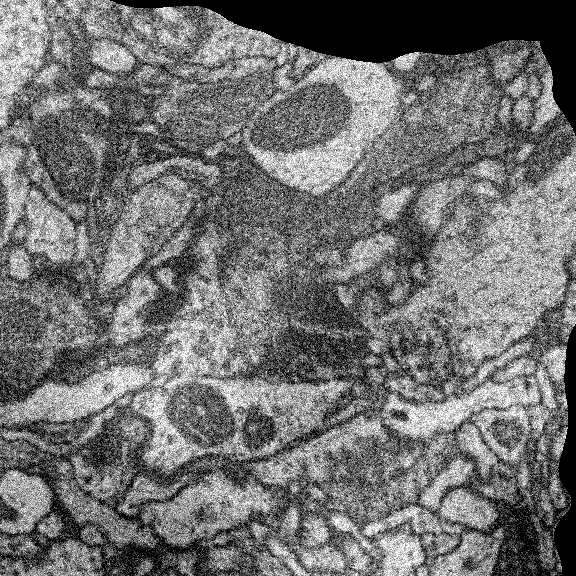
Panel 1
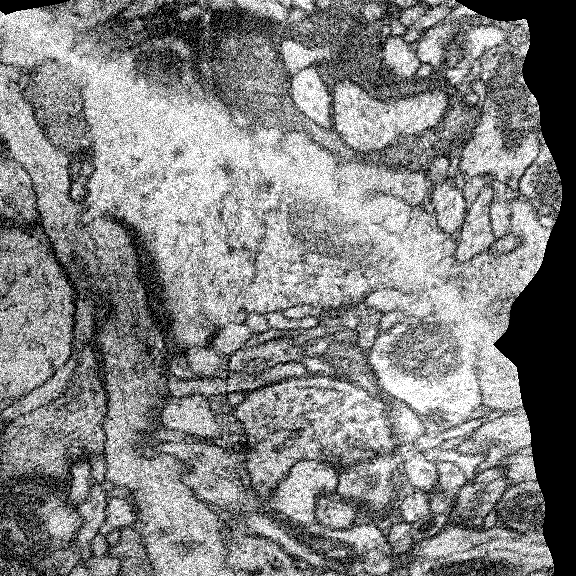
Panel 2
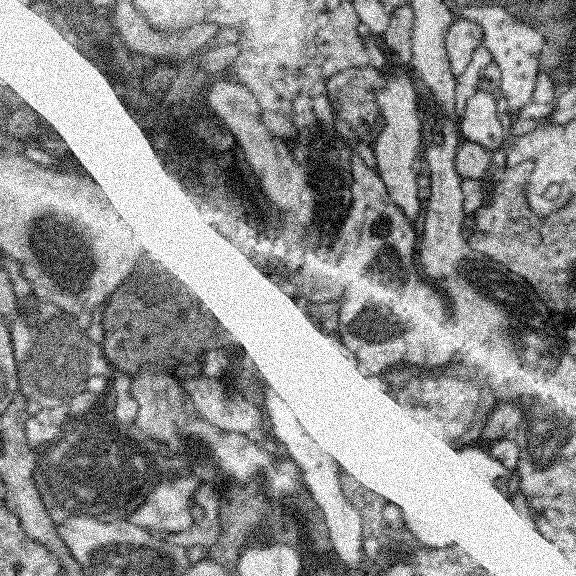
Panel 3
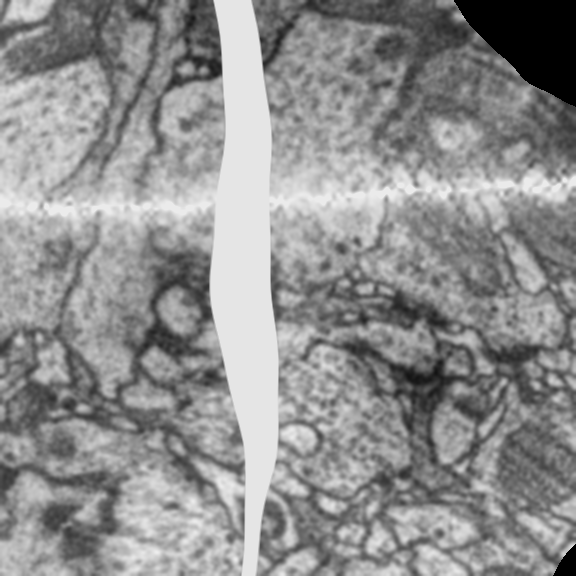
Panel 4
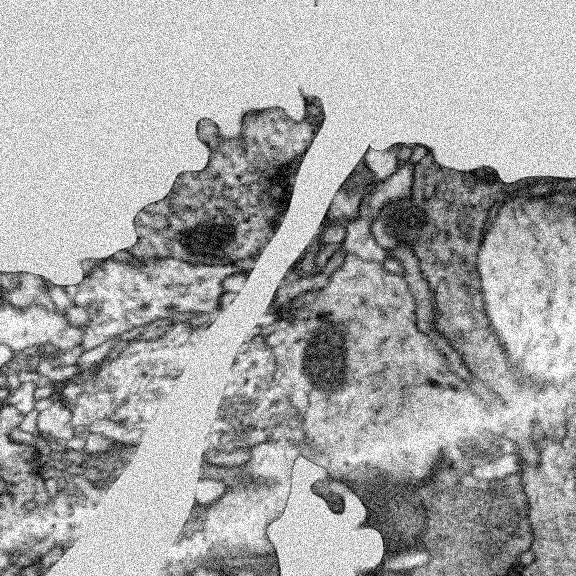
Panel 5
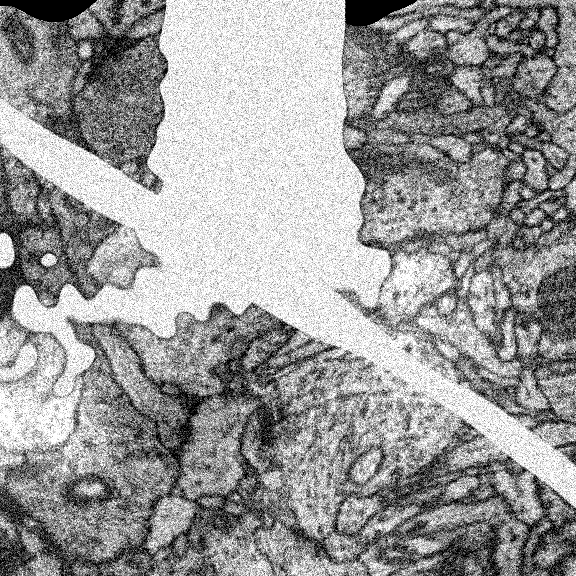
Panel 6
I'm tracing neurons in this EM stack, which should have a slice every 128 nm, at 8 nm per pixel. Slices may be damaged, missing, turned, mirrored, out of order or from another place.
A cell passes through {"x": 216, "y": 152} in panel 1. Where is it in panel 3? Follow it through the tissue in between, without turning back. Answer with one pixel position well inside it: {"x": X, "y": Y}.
{"x": 96, "y": 333}

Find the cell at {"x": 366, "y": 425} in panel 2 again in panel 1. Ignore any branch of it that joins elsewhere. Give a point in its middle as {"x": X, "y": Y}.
{"x": 196, "y": 420}

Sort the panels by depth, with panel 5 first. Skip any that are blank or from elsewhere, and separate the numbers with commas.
5, 6, 4, 2, 3, 1

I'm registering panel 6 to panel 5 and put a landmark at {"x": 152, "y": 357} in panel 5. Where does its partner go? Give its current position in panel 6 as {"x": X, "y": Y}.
{"x": 418, "y": 224}

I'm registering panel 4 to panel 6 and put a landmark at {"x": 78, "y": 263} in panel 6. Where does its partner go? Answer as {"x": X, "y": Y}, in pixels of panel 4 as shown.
{"x": 135, "y": 95}

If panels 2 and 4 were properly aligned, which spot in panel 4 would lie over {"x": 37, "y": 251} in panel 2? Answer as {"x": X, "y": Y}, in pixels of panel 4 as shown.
{"x": 117, "y": 85}

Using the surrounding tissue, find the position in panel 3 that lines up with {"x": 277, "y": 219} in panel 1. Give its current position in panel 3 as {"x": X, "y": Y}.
{"x": 209, "y": 183}

